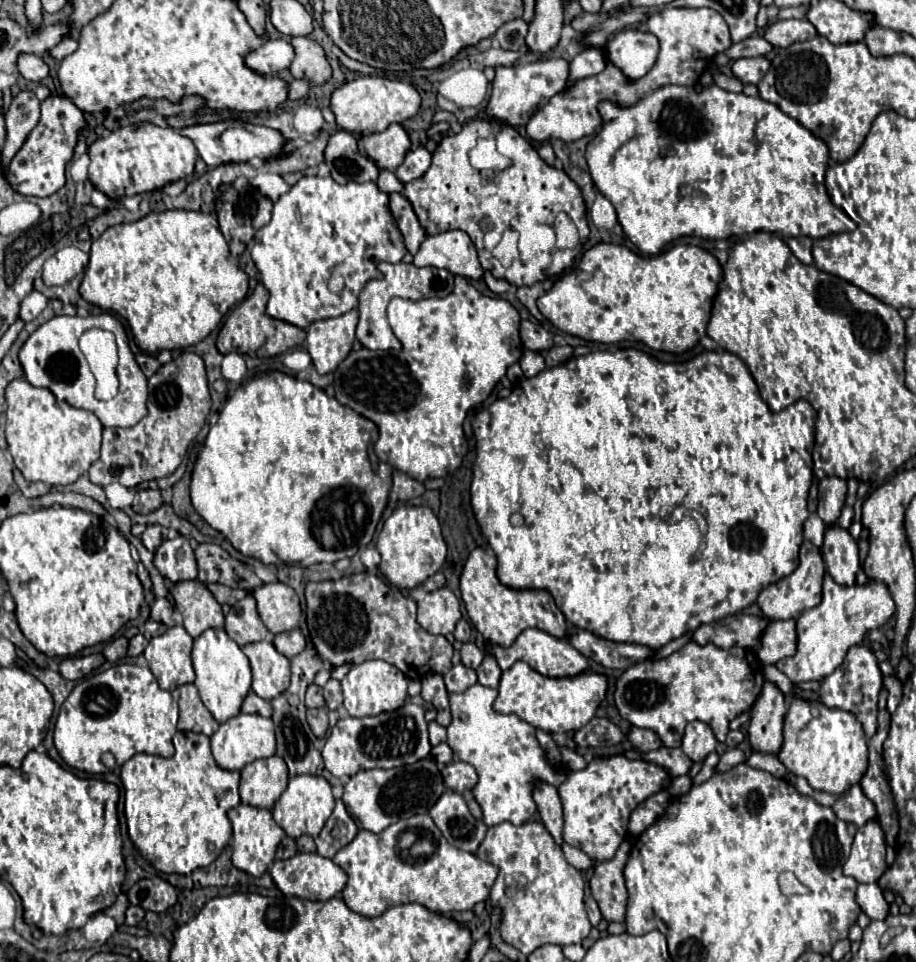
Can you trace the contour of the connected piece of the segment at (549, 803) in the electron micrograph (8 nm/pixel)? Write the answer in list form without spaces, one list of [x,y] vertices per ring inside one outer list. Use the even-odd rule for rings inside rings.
[[[539,783],[535,787],[533,799],[537,803],[539,815],[547,831],[553,835],[557,845],[563,845],[563,807],[561,807],[561,797],[553,785]]]

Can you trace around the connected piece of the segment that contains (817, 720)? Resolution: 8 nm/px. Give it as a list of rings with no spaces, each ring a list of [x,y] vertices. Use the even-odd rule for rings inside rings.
[[[795,699],[785,717],[783,747],[779,751],[781,763],[789,773],[801,775],[817,791],[843,795],[857,785],[867,771],[867,741],[861,723],[847,711],[827,709],[823,703],[809,703]]]

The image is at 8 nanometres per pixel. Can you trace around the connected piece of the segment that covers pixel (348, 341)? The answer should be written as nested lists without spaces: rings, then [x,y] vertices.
[[[357,311],[343,313],[333,319],[321,319],[307,329],[307,351],[319,375],[331,373],[351,351],[355,341]]]

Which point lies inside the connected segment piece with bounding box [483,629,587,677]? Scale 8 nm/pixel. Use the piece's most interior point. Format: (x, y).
(553, 657)

